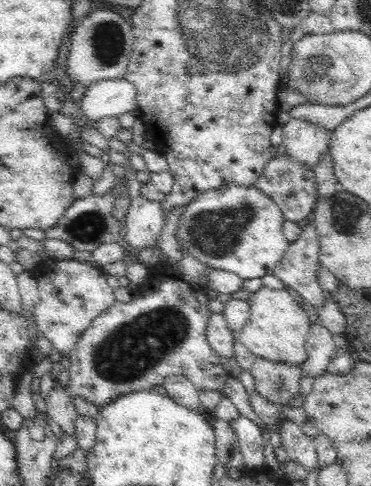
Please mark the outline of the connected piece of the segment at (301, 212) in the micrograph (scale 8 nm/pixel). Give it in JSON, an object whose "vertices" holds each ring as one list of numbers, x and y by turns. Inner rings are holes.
{"vertices":[[281,152,281,158,273,157,266,163,264,173,258,179,255,187,269,199,272,199,276,206,280,208,280,212,284,216,284,220,291,222,302,221,308,217,310,209,315,209,317,203,317,184,313,170,305,169,300,163,290,161,288,156]]}

